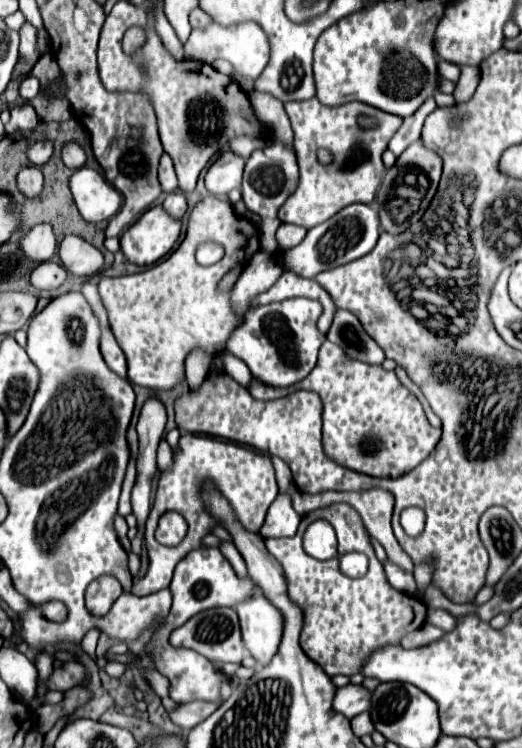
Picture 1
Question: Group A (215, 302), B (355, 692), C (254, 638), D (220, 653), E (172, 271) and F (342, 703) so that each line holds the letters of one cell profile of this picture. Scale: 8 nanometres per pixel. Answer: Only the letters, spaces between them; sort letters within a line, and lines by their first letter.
A E
B F
C
D

